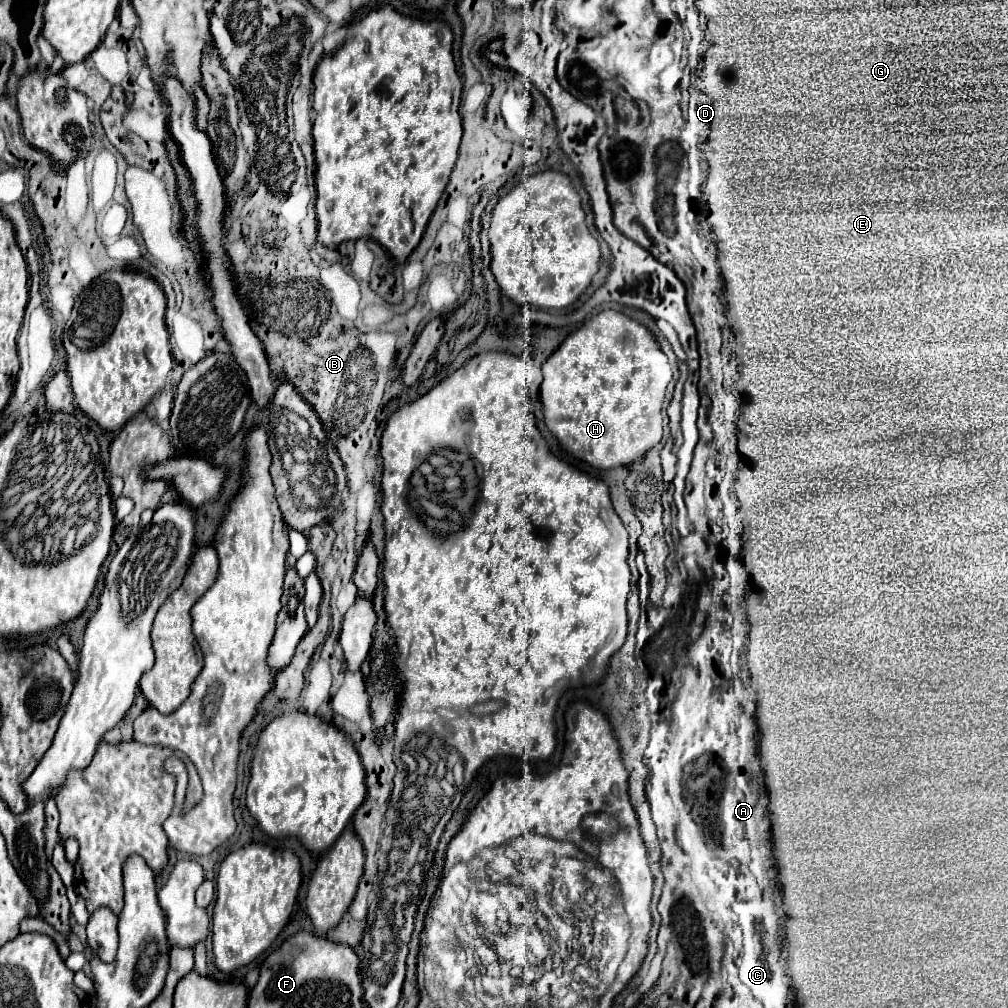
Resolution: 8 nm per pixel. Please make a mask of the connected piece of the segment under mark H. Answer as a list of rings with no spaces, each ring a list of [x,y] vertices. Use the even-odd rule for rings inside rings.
[[[600,311],[580,329],[570,333],[562,345],[542,365],[544,381],[540,399],[546,427],[568,453],[596,469],[632,465],[662,439],[662,401],[672,379],[672,367],[654,335],[638,321],[620,311]]]

